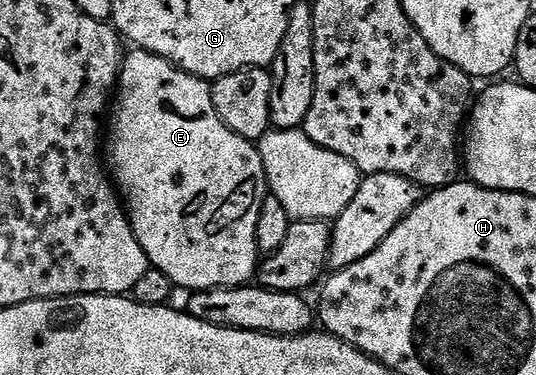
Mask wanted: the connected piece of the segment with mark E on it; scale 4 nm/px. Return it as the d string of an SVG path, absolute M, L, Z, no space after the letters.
M135 49L132 52L132 55L130 52L124 58L123 67L119 71L117 94L109 111L109 126L105 131L105 163L130 218L133 233L141 249L145 249L147 262L154 270L165 273L165 277L169 277L169 281L176 288L184 287L187 293L213 291L222 287L246 287L256 278L261 262L261 252L257 245L257 217L261 213L263 200L269 194L267 174L259 156L259 148L252 140L233 133L219 120L211 96L211 83L208 80L198 79L195 75L185 73L169 61L148 51Z

